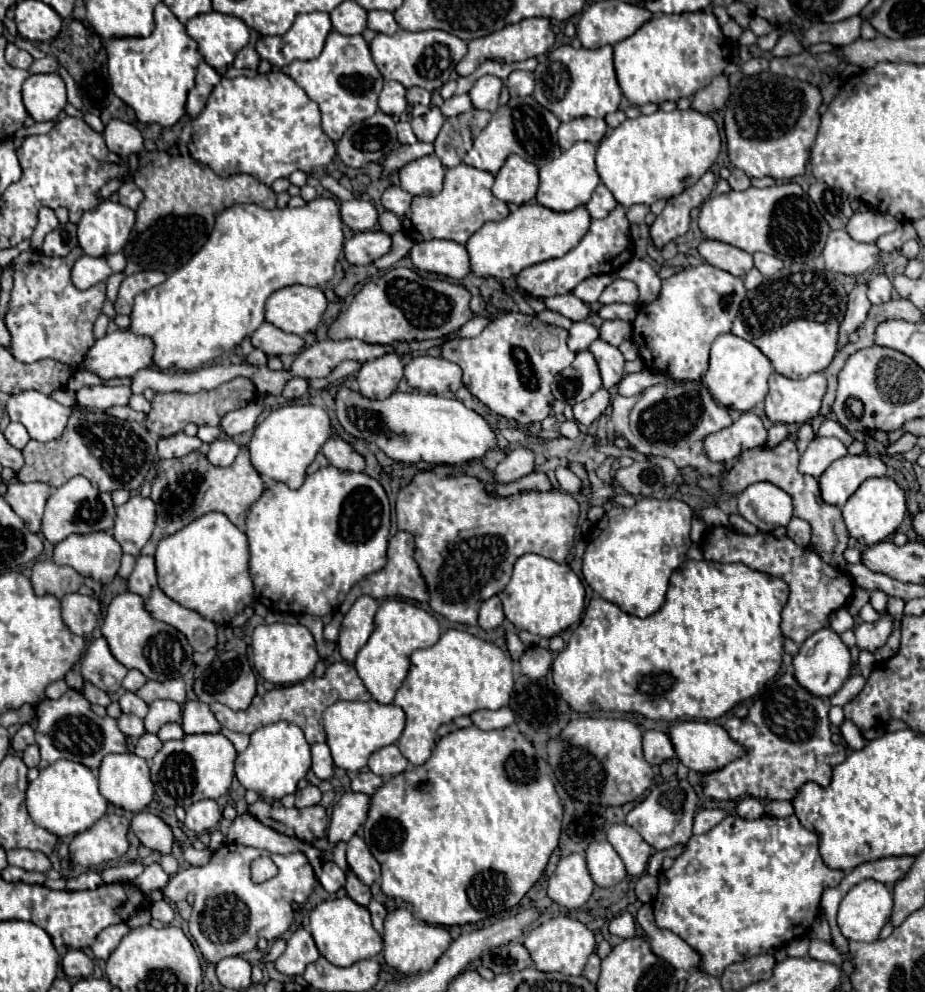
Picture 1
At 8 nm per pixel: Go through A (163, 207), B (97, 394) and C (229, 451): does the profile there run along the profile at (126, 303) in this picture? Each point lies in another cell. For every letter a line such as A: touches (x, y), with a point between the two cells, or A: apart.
A: touches (147, 270)
B: apart
C: apart

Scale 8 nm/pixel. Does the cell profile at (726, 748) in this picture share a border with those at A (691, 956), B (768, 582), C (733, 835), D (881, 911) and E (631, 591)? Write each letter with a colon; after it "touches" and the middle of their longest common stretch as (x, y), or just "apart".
A: apart
B: touches (695, 719)
C: apart
D: apart
E: apart

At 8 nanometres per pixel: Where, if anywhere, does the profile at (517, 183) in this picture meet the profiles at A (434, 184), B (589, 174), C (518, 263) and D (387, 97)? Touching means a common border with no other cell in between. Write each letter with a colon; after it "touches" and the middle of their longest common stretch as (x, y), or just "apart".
A: apart
B: touches (538, 184)
C: touches (523, 203)
D: apart

